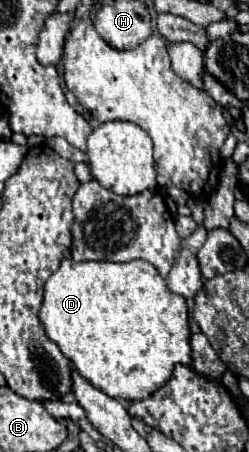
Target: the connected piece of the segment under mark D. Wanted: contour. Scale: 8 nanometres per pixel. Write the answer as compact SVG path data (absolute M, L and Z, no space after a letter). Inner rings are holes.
M64 257L58 271L44 285L40 321L50 341L54 341L78 373L108 397L138 401L150 397L170 381L174 365L190 365L190 329L188 306L184 297L168 291L166 281L148 261L128 263L110 261L74 261Z

